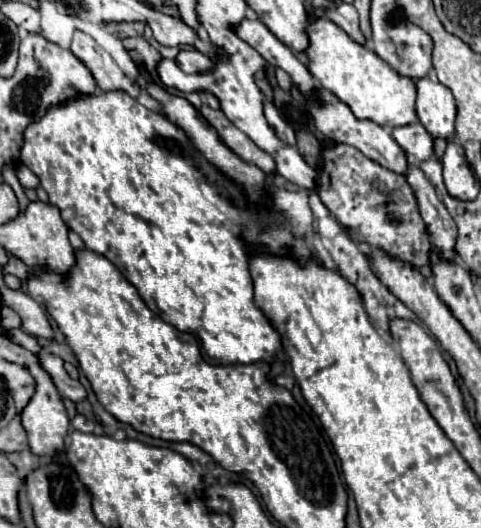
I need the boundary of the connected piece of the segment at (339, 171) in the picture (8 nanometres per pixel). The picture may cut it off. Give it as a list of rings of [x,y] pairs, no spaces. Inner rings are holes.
[[[337,142],[323,146],[321,162],[323,180],[319,182],[317,194],[343,226],[357,230],[371,244],[371,248],[383,248],[393,258],[399,258],[415,268],[429,264],[429,234],[419,214],[415,192],[407,184],[405,176],[371,162],[355,150],[355,146]]]

